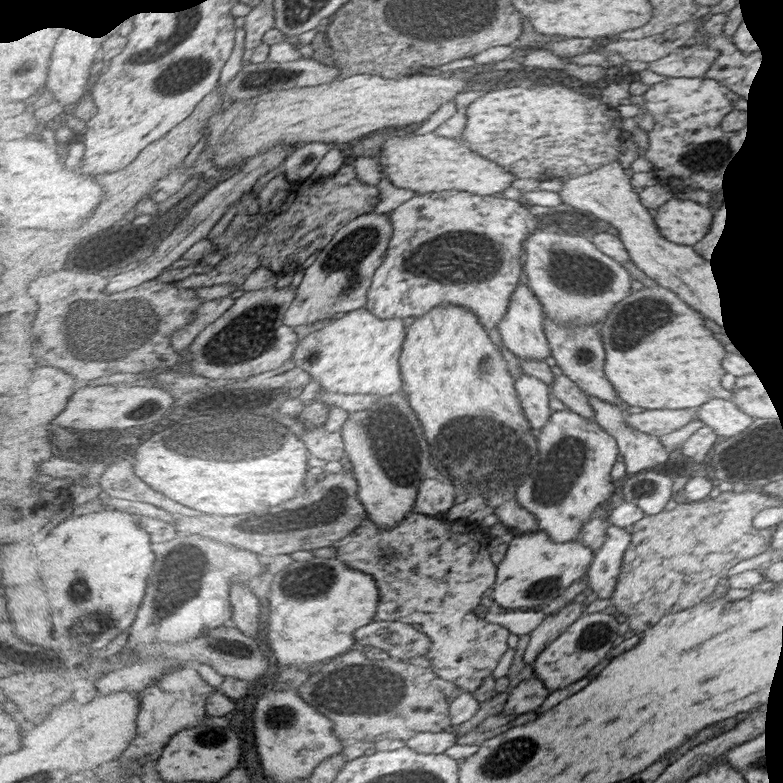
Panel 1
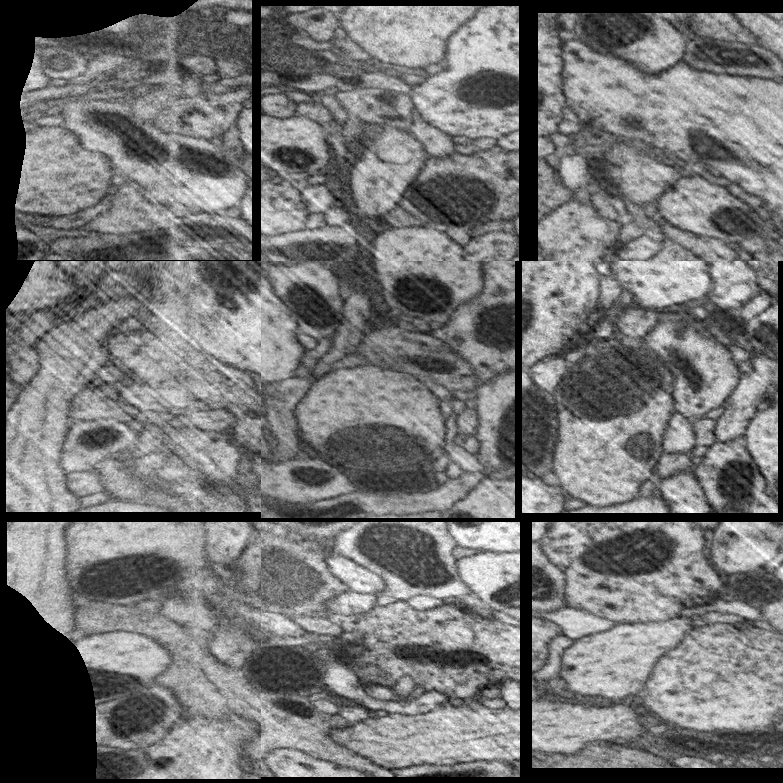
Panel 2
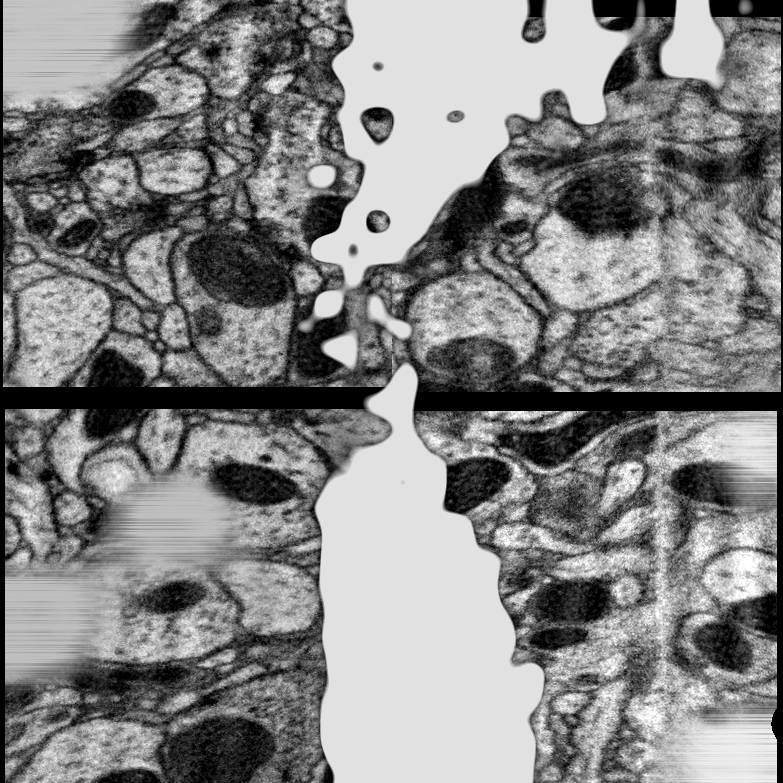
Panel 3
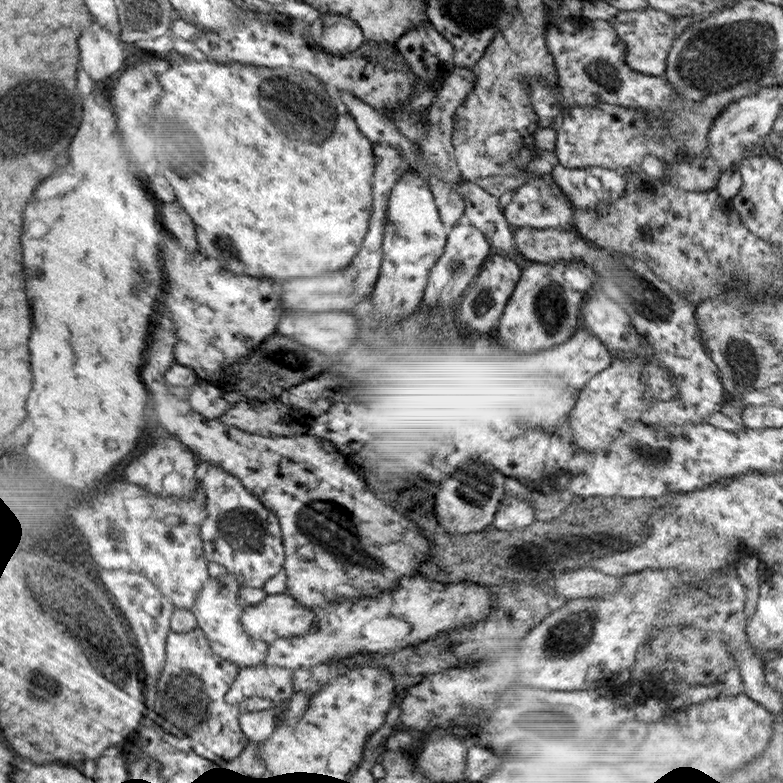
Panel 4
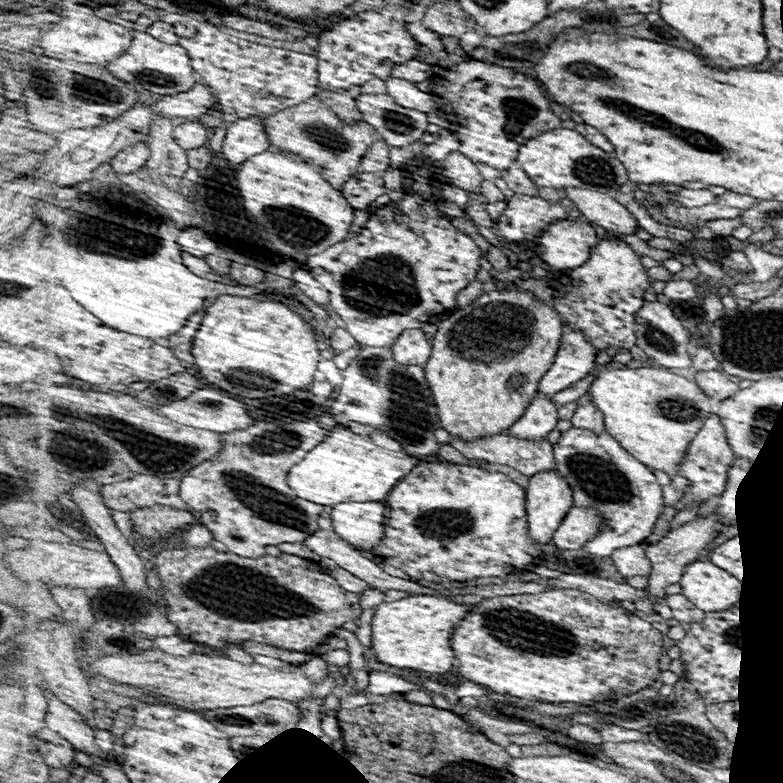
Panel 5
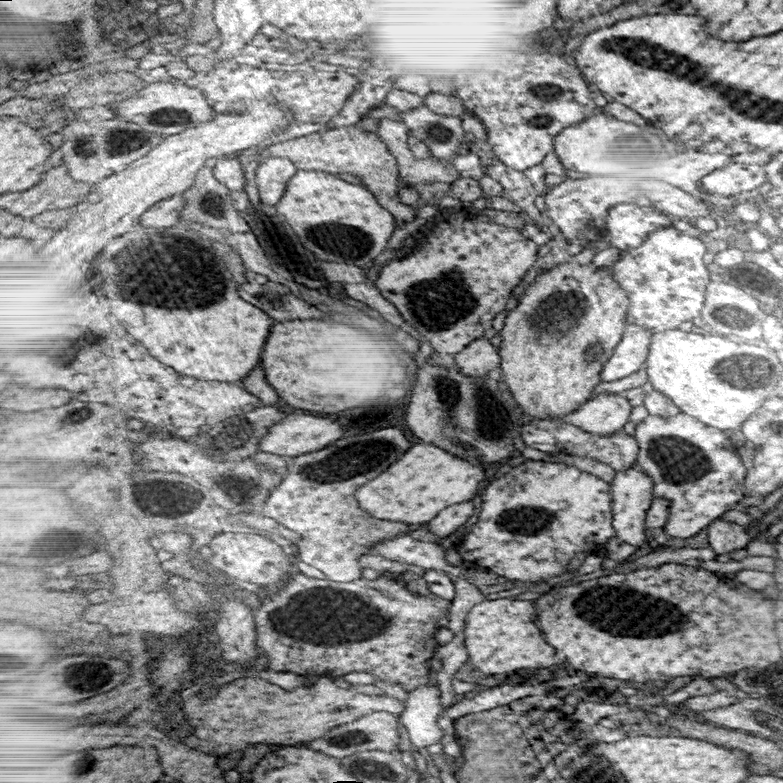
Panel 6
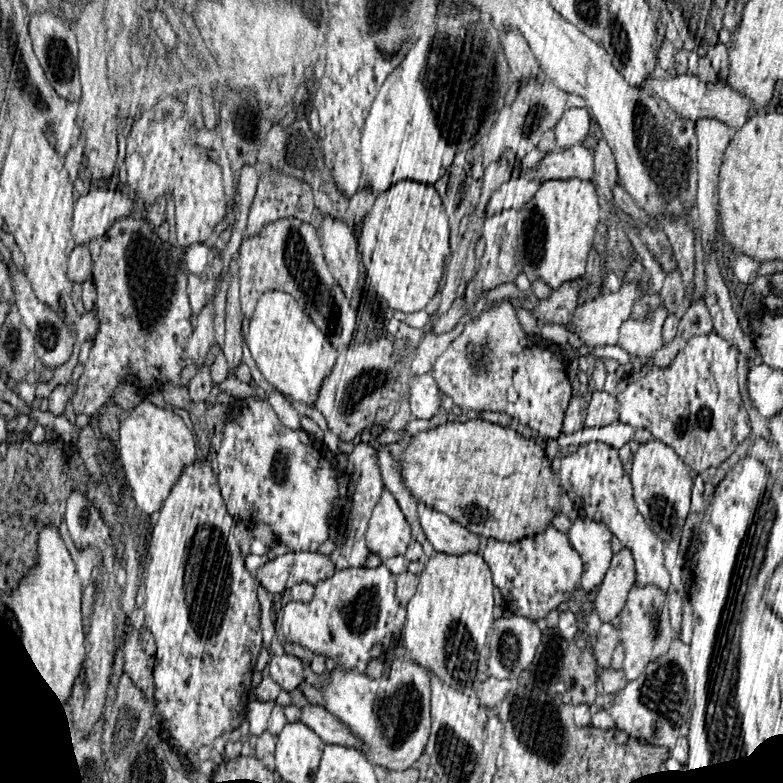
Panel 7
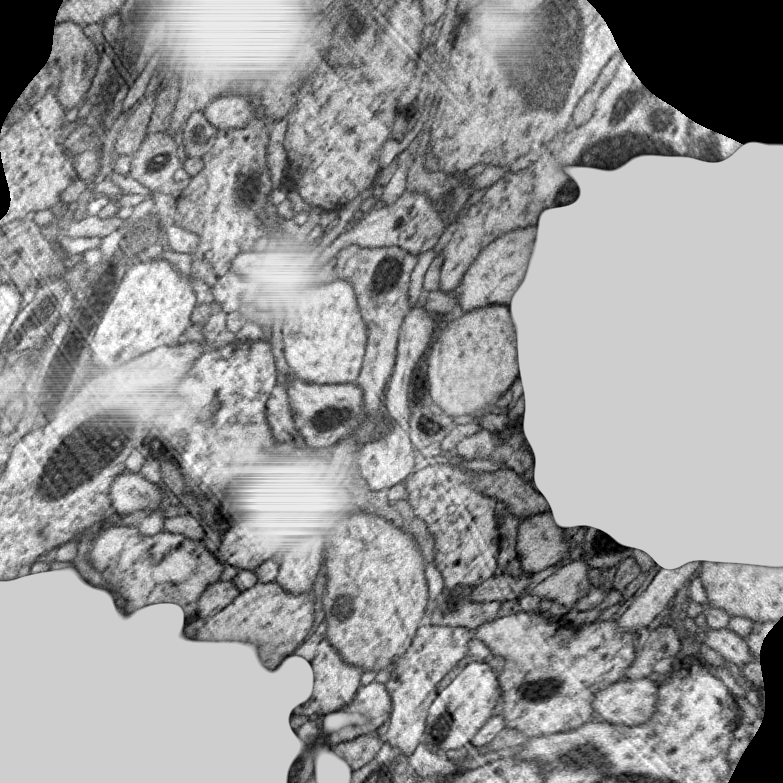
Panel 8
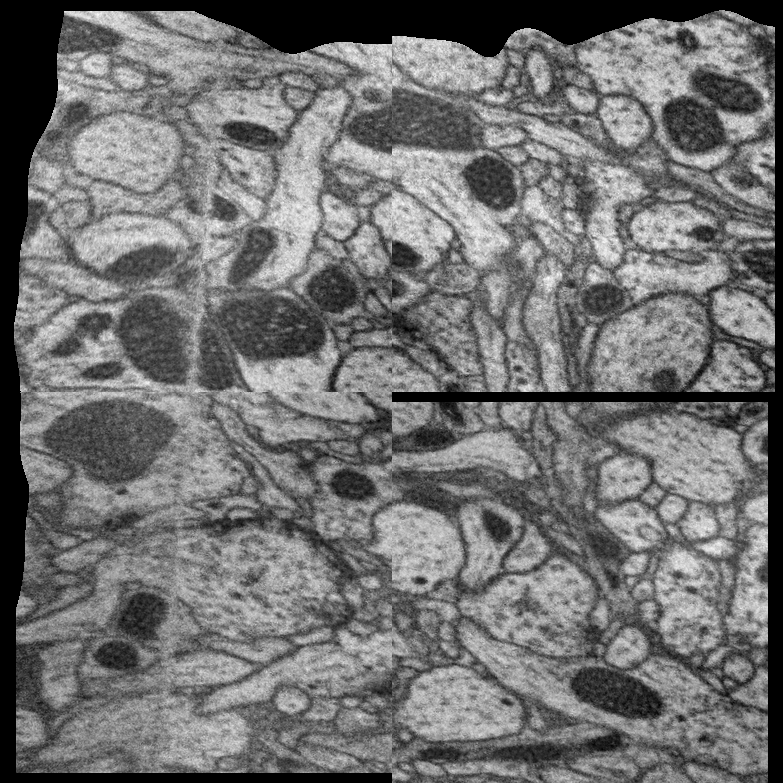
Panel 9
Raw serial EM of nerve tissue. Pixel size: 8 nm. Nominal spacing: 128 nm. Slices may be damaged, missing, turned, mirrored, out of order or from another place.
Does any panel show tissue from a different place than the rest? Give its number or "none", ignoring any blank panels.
4

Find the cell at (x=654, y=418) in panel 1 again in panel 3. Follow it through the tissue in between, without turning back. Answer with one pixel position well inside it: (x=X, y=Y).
(x=19, y=277)

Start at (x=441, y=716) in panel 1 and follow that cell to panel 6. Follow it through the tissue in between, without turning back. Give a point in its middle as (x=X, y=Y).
(x=349, y=149)

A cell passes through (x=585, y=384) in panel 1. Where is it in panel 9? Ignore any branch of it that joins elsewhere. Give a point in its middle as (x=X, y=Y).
(x=686, y=582)

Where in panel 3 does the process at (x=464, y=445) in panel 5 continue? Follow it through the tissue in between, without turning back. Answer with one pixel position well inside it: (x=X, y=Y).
(x=185, y=368)

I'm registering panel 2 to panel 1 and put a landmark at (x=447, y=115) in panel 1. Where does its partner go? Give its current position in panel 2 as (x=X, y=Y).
(x=649, y=705)

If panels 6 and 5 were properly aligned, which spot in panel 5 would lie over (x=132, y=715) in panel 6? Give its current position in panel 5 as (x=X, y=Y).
(x=20, y=665)

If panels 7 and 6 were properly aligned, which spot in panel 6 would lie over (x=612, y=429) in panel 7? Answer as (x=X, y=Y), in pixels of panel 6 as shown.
(x=537, y=186)

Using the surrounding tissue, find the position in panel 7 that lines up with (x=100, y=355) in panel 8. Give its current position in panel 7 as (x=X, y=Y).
(x=150, y=498)

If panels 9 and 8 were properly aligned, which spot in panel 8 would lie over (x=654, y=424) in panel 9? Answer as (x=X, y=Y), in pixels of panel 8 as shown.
(x=324, y=599)

